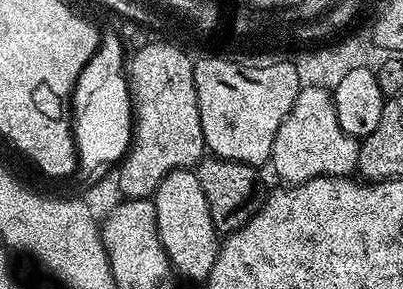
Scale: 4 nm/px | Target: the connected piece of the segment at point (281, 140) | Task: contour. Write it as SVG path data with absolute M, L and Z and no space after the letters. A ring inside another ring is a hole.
M301 87L290 114L278 126L270 157L270 168L285 185L301 184L319 176L348 176L357 171L361 141L346 134L338 122L336 101L326 88Z

